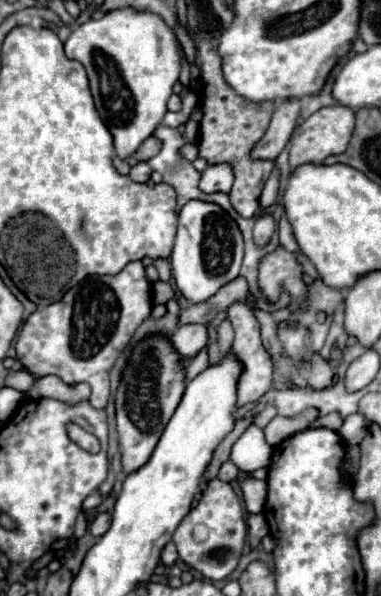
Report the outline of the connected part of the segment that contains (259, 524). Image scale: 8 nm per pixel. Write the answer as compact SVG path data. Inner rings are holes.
M246 514L246 522L248 522L248 542L252 548L256 548L260 544L260 540L268 534L268 524L266 518L262 514Z

